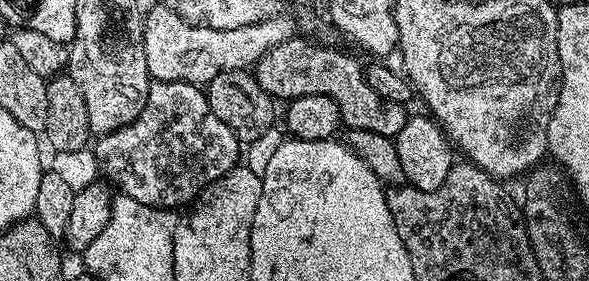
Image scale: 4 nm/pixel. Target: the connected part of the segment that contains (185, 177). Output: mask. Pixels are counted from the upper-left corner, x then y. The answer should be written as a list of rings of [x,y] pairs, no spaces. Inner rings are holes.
[[[157,80],[149,86],[146,106],[134,121],[124,128],[116,129],[99,137],[94,144],[94,160],[100,163],[100,168],[123,195],[134,198],[134,202],[142,202],[151,208],[165,210],[179,209],[179,204],[188,206],[195,201],[200,192],[208,184],[225,176],[230,169],[241,163],[241,140],[234,130],[210,110],[208,93],[199,84],[186,82],[166,82]]]

